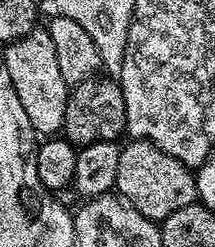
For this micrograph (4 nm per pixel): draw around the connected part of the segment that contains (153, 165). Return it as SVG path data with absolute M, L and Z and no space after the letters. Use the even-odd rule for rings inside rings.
M150 140L128 141L129 145L122 147L118 154L118 172L116 191L131 206L135 206L141 214L155 221L167 219L175 210L183 210L183 206L191 206L198 203L197 199L197 177L183 162L171 158L159 146L155 146Z

